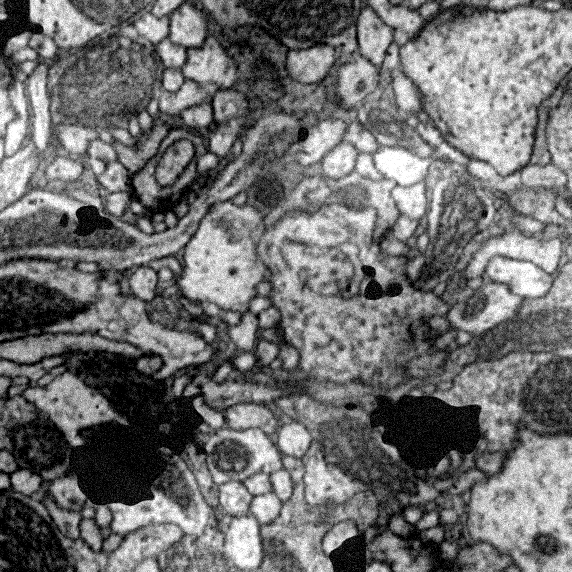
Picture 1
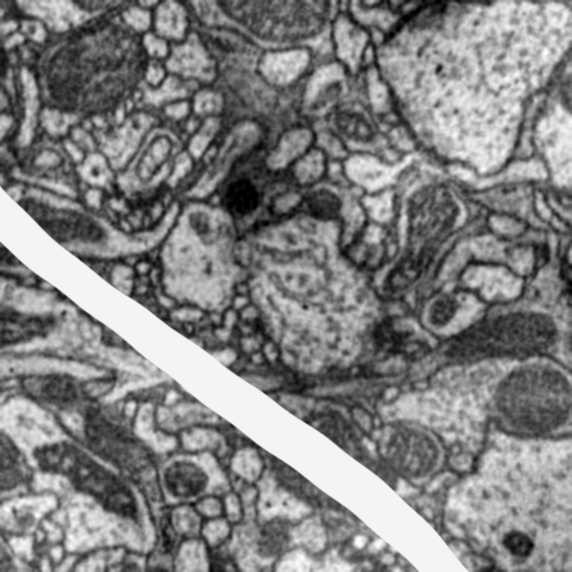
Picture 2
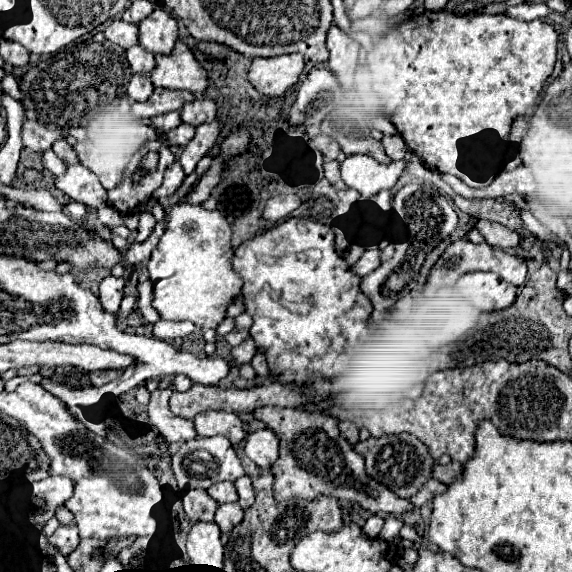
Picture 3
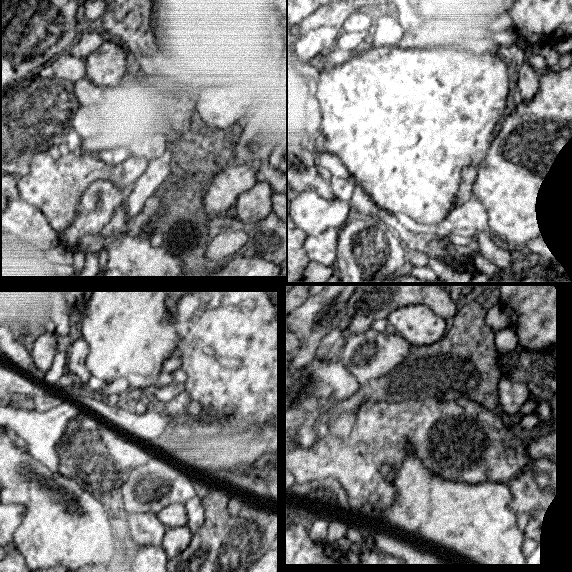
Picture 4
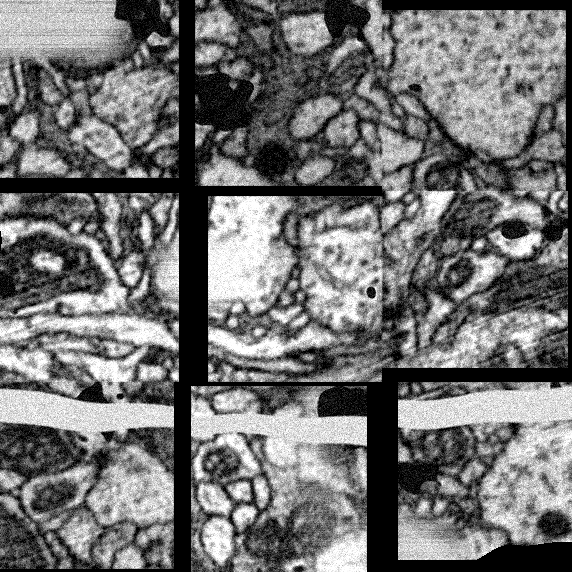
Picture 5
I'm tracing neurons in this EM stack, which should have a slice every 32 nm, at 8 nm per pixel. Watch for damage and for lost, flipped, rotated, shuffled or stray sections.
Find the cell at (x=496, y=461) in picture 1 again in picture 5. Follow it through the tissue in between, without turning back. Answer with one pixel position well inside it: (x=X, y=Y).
(x=487, y=452)

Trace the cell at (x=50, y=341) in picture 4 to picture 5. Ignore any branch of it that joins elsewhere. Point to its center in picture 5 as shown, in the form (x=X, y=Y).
(x=132, y=266)

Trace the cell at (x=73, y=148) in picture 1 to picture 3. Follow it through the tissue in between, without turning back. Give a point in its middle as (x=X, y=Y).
(x=37, y=138)

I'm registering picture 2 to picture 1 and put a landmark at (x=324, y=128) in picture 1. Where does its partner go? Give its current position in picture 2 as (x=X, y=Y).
(x=296, y=134)

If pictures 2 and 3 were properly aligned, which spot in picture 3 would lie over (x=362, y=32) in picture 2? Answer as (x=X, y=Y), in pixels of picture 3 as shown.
(x=354, y=40)

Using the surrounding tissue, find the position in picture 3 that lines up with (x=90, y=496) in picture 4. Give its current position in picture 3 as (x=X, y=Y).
(x=142, y=469)

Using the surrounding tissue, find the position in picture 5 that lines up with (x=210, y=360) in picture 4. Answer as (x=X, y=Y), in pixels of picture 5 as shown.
(x=326, y=282)

